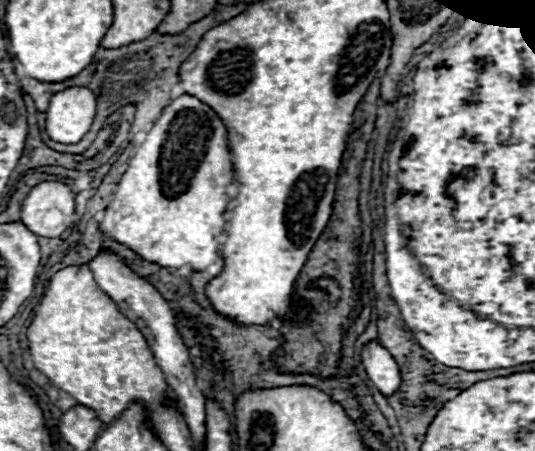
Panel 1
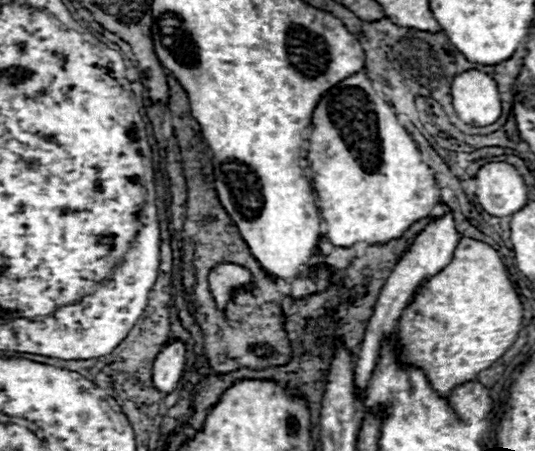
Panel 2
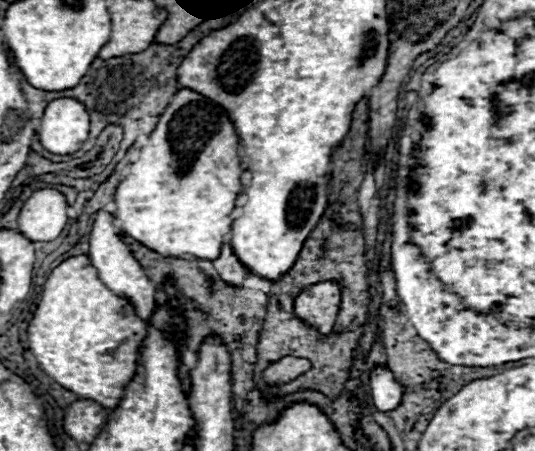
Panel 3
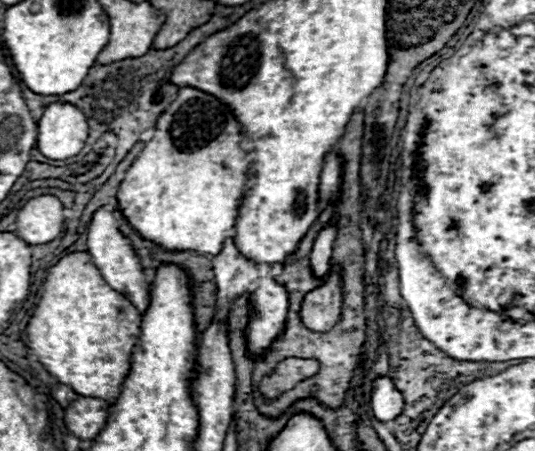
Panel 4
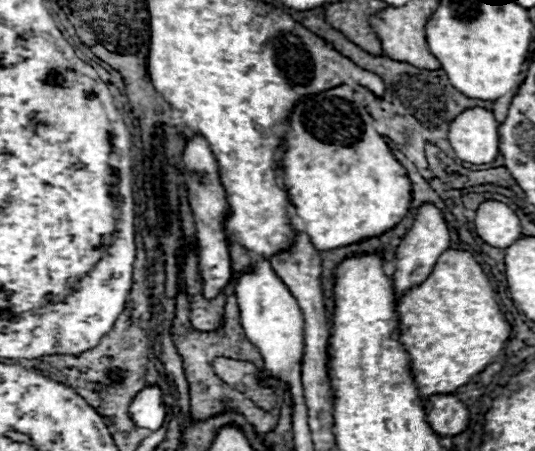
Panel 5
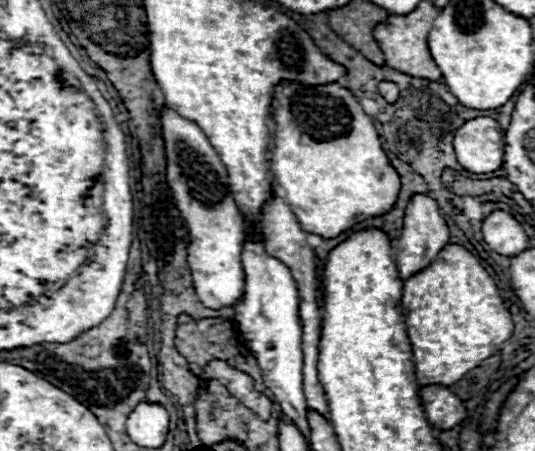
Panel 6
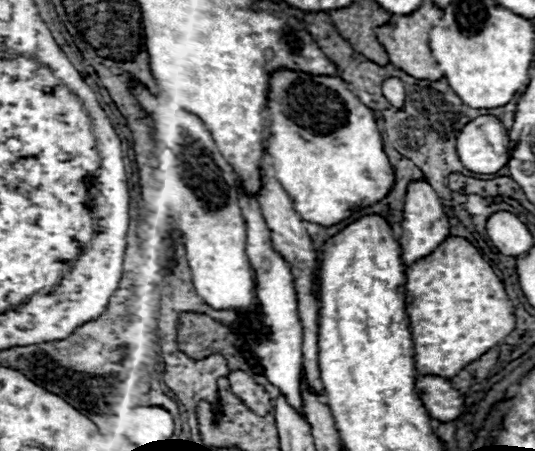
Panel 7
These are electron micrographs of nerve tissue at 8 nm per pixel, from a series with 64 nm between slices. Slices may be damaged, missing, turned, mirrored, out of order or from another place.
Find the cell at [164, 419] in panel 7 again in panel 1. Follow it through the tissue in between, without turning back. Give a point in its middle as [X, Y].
[380, 368]

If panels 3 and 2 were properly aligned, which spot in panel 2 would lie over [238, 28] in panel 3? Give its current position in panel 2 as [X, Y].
[302, 11]

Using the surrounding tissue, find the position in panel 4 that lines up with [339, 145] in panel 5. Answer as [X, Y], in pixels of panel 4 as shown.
[195, 145]

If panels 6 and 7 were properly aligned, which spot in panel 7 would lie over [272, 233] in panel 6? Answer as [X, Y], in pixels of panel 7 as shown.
[273, 228]

